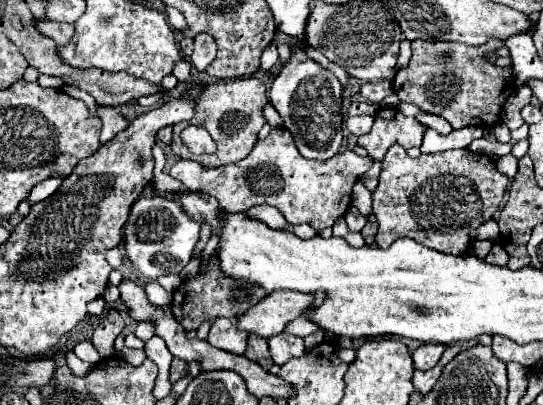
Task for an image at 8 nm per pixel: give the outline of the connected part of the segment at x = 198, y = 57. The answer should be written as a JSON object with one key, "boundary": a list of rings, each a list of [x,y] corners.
{"boundary":[[[197,34],[195,36],[195,50],[191,54],[191,64],[199,72],[203,72],[215,60],[215,52],[217,52],[217,46],[215,46],[213,38],[207,34]]]}

